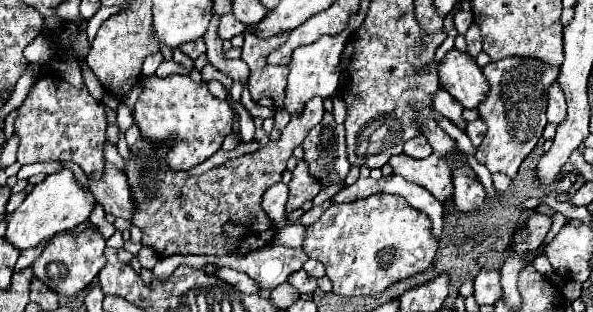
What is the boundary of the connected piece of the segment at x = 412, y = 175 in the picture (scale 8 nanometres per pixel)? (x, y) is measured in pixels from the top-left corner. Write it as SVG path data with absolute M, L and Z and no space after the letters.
M399 154L399 156L393 156L389 160L389 164L393 166L395 174L403 176L407 182L423 186L437 200L445 202L445 200L453 198L451 168L443 158L431 154L425 160L413 160L413 158L405 156L405 154Z

